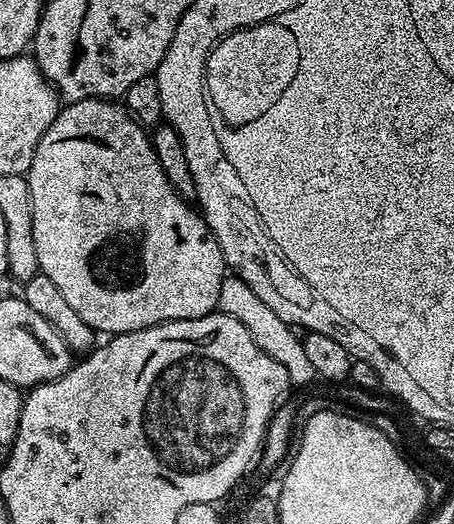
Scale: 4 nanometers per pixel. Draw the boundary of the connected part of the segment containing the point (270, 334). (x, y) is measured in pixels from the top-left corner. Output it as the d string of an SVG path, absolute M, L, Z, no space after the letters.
M228 275L220 283L217 312L232 315L232 319L237 319L248 330L248 335L252 335L256 347L260 347L260 351L264 351L264 355L272 355L272 359L276 359L276 363L281 363L284 371L288 371L291 386L306 385L309 381L315 380L312 363L304 351L302 337L294 334L297 332L290 324L284 319L280 319L280 315L276 315L276 311L272 311L272 307L268 307L268 303L264 303L264 299L260 299L260 295L256 295L256 291L252 291L252 287L248 287L248 283L244 283L244 279Z

